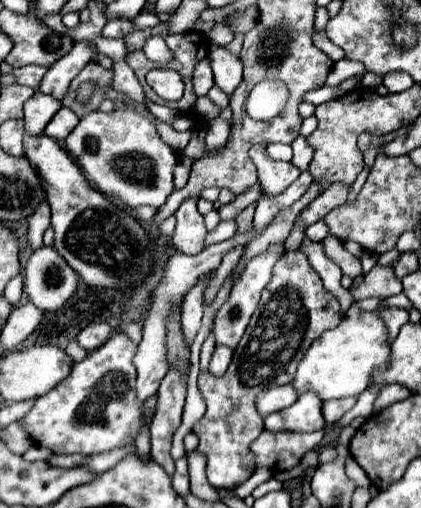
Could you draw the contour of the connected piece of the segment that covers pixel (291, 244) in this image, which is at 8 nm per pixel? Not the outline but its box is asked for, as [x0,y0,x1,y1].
[284,215,305,253]

